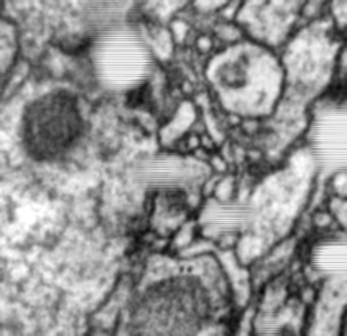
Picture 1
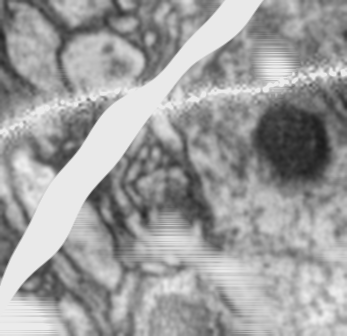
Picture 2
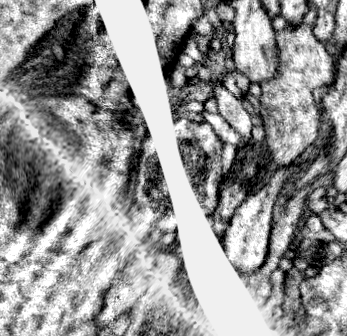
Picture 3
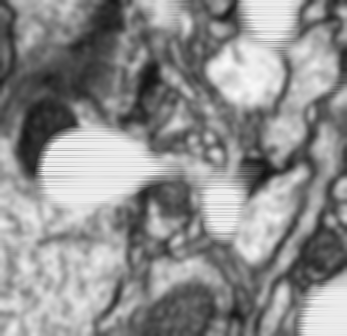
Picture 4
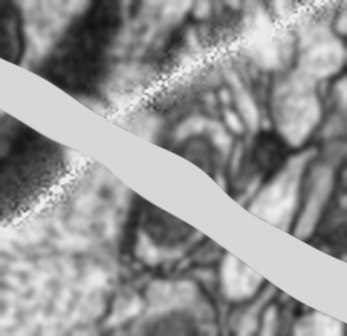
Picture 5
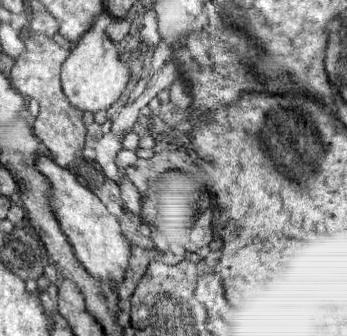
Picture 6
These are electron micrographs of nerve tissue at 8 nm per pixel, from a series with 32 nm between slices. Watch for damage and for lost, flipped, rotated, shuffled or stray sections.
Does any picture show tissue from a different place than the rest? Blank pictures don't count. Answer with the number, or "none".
none

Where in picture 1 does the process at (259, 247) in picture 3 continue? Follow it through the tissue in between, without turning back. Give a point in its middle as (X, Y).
(278, 199)

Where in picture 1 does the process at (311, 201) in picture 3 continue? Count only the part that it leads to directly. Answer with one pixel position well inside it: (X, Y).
(346, 184)

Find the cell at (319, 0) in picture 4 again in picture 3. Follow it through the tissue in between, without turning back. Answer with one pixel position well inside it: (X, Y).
(294, 6)

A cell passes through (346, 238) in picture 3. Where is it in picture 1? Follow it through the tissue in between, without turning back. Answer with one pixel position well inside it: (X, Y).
(346, 212)

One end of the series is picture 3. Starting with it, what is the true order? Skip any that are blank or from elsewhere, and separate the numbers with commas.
3, 5, 6, 4, 2, 1

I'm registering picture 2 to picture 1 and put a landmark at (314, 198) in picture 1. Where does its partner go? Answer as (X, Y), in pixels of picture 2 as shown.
(5, 188)

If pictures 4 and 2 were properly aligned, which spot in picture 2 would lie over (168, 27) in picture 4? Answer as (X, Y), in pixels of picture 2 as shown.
(179, 16)

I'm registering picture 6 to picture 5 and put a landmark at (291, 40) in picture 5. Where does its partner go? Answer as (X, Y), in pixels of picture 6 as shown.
(67, 70)

